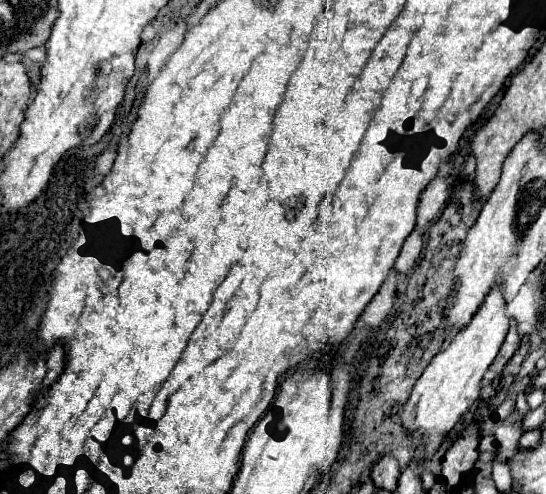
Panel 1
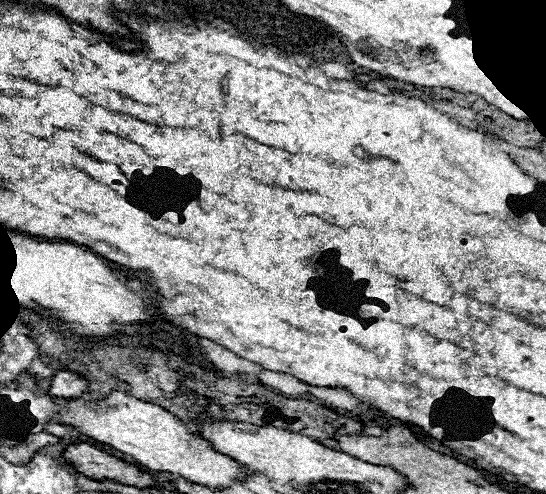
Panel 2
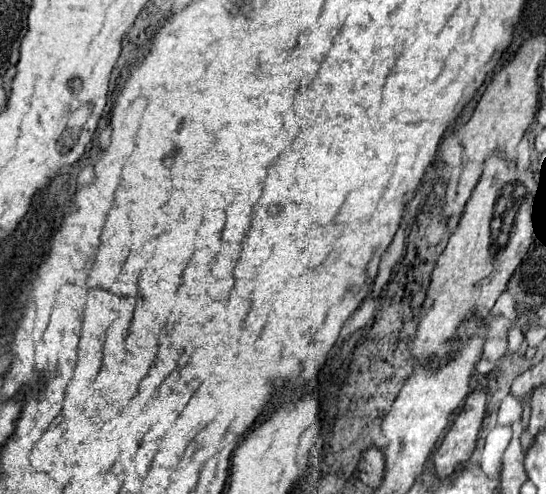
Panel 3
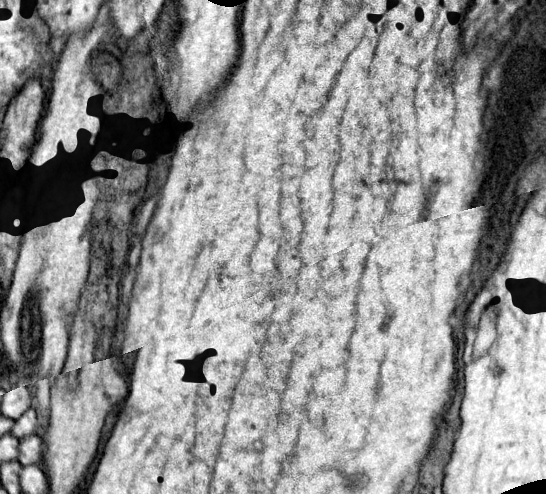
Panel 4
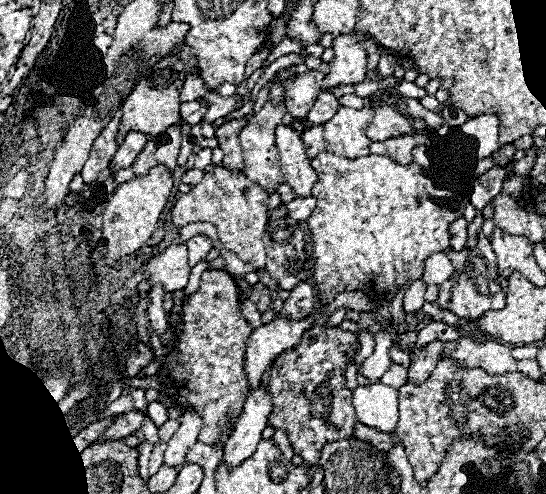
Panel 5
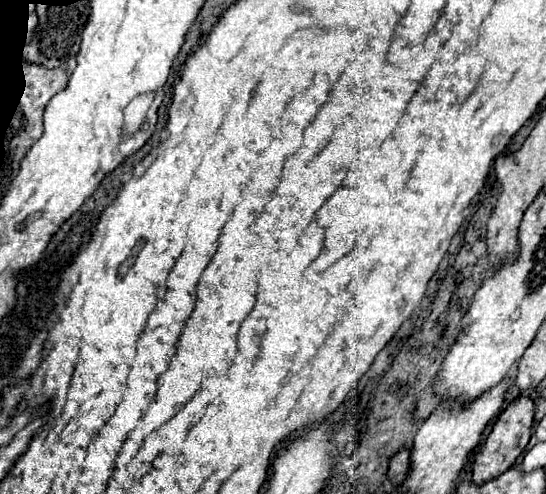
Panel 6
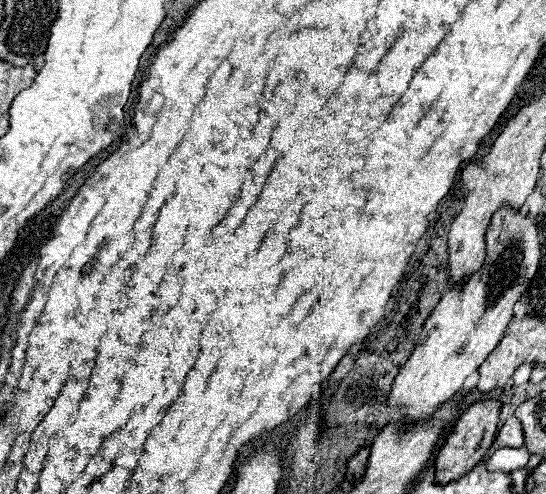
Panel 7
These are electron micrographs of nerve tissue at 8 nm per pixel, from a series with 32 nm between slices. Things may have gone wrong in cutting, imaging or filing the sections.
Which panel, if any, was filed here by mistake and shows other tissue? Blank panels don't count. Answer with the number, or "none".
5

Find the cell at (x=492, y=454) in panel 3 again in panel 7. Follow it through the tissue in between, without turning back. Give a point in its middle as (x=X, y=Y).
(x=506, y=460)

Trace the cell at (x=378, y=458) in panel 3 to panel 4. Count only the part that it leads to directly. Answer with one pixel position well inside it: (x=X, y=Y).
(x=107, y=70)

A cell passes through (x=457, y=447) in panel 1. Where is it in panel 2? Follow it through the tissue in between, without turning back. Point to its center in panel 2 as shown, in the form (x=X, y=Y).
(x=87, y=459)

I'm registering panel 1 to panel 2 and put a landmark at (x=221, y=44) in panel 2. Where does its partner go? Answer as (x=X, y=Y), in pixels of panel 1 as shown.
(x=65, y=273)

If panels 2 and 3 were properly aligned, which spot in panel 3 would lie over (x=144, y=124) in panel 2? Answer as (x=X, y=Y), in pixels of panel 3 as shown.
(x=122, y=372)

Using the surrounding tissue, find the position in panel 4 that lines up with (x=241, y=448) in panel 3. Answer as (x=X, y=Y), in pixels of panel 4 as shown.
(x=234, y=58)

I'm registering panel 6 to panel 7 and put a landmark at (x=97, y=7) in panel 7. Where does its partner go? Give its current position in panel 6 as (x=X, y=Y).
(x=128, y=9)

